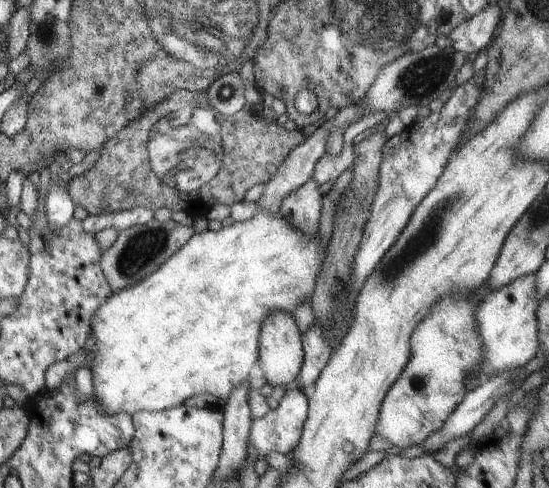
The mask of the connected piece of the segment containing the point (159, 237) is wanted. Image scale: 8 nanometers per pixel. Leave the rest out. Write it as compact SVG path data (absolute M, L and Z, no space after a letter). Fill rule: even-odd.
M154 217L147 223L135 224L121 230L115 242L103 251L100 262L113 292L124 290L151 275L168 257L187 243L195 234L193 226L185 226L174 220L161 223Z

